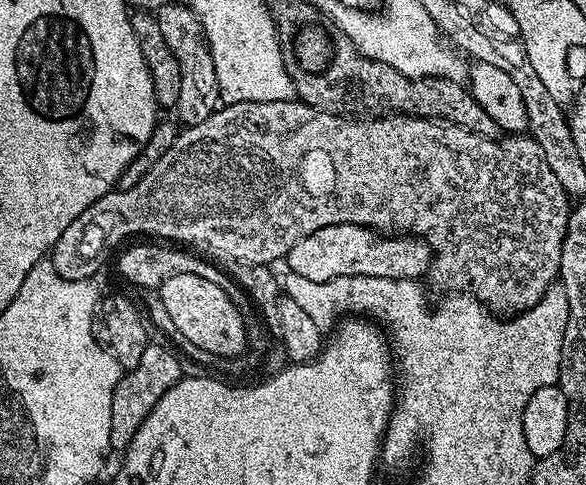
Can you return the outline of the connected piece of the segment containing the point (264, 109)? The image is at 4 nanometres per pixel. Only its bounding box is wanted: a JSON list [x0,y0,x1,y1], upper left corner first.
[51,99,570,315]

